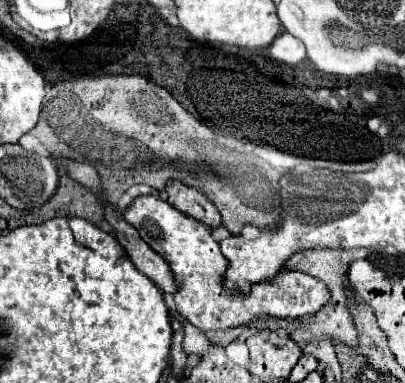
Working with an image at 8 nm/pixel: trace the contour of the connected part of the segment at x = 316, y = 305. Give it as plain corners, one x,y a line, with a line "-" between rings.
139,196
131,202
125,212
125,220
135,226
141,238
157,252
169,268
173,270
173,280
177,282
177,292
173,300
177,310
199,330
229,330
237,326
247,326
259,318
301,318
305,314
315,314
331,300
331,292
319,278
307,272
281,270
265,282
253,284
253,294
249,298
237,298
237,294
225,294
221,286
221,274
227,272
229,262
221,256
221,246
213,238
213,232
203,222
177,212
167,200
157,196

